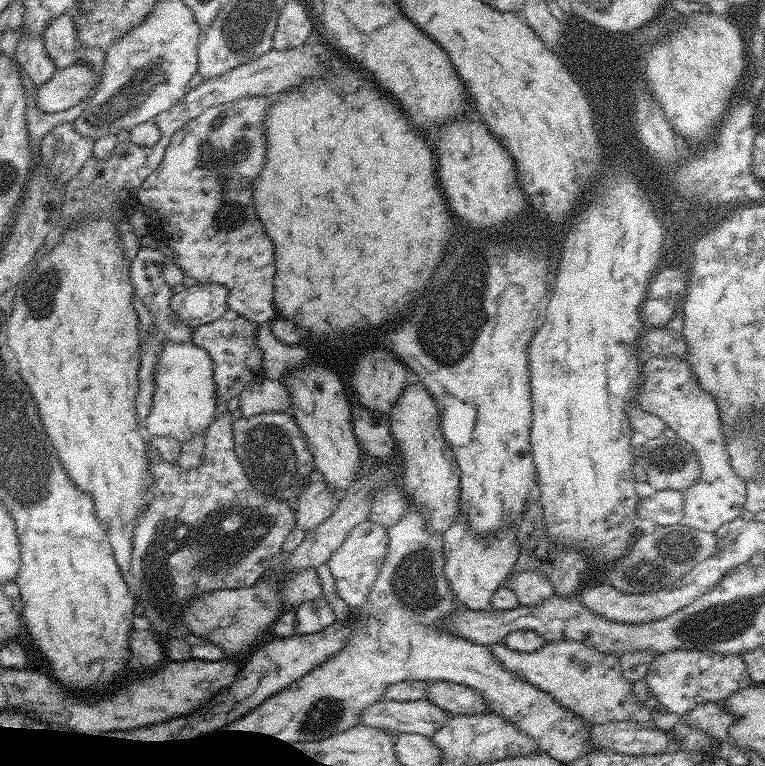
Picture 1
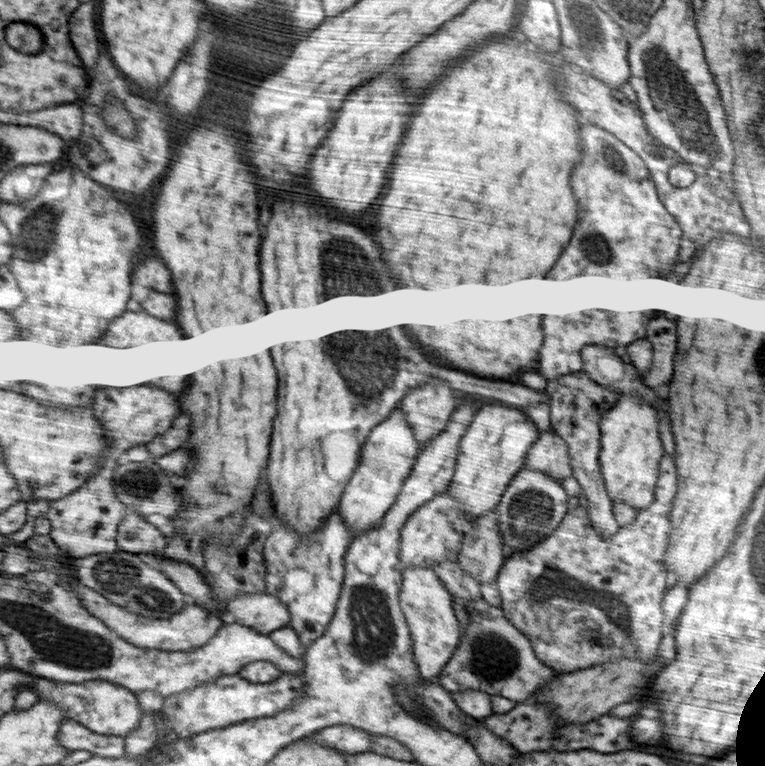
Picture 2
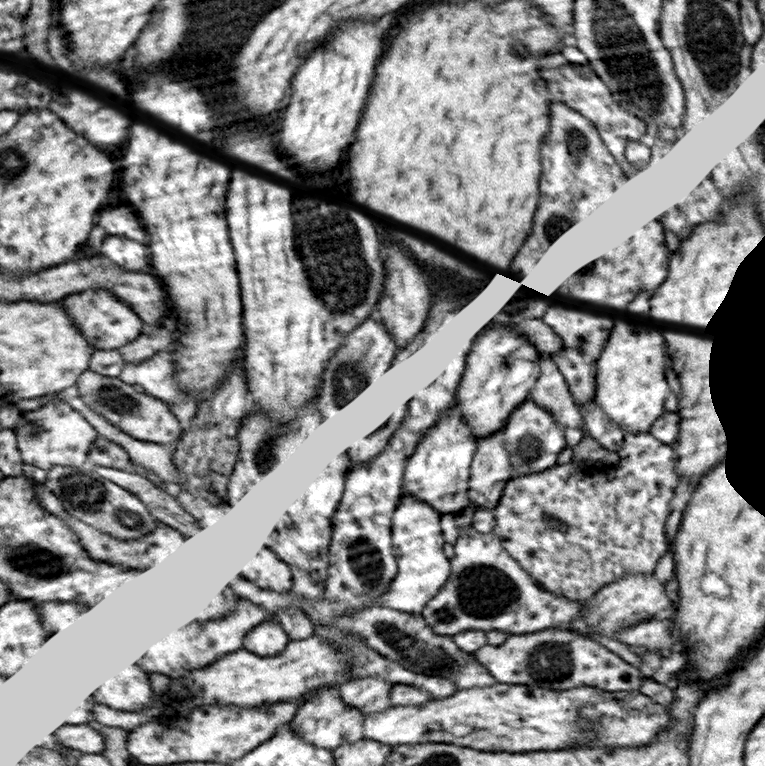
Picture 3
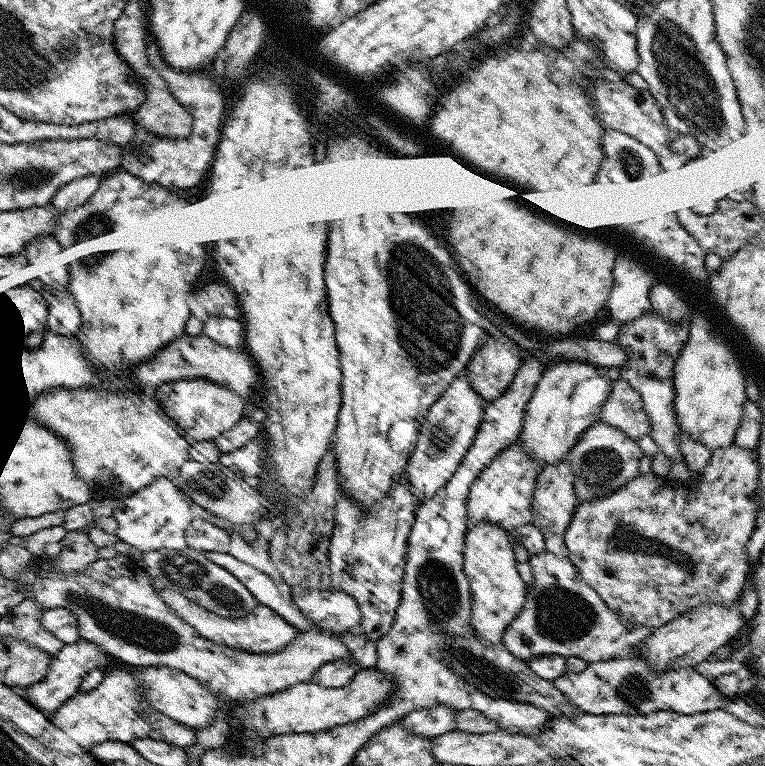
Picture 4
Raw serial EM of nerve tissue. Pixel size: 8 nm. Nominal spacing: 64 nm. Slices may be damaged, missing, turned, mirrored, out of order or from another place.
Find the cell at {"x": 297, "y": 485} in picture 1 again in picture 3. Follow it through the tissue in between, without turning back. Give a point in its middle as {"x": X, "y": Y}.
{"x": 534, "y": 441}

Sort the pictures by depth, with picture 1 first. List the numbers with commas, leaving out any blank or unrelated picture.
1, 2, 4, 3

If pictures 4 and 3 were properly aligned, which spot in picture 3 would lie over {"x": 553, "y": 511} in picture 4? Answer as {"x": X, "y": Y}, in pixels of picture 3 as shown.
{"x": 483, "y": 497}

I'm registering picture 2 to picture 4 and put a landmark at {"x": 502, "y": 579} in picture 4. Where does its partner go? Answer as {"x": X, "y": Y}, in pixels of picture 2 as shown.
{"x": 436, "y": 616}

